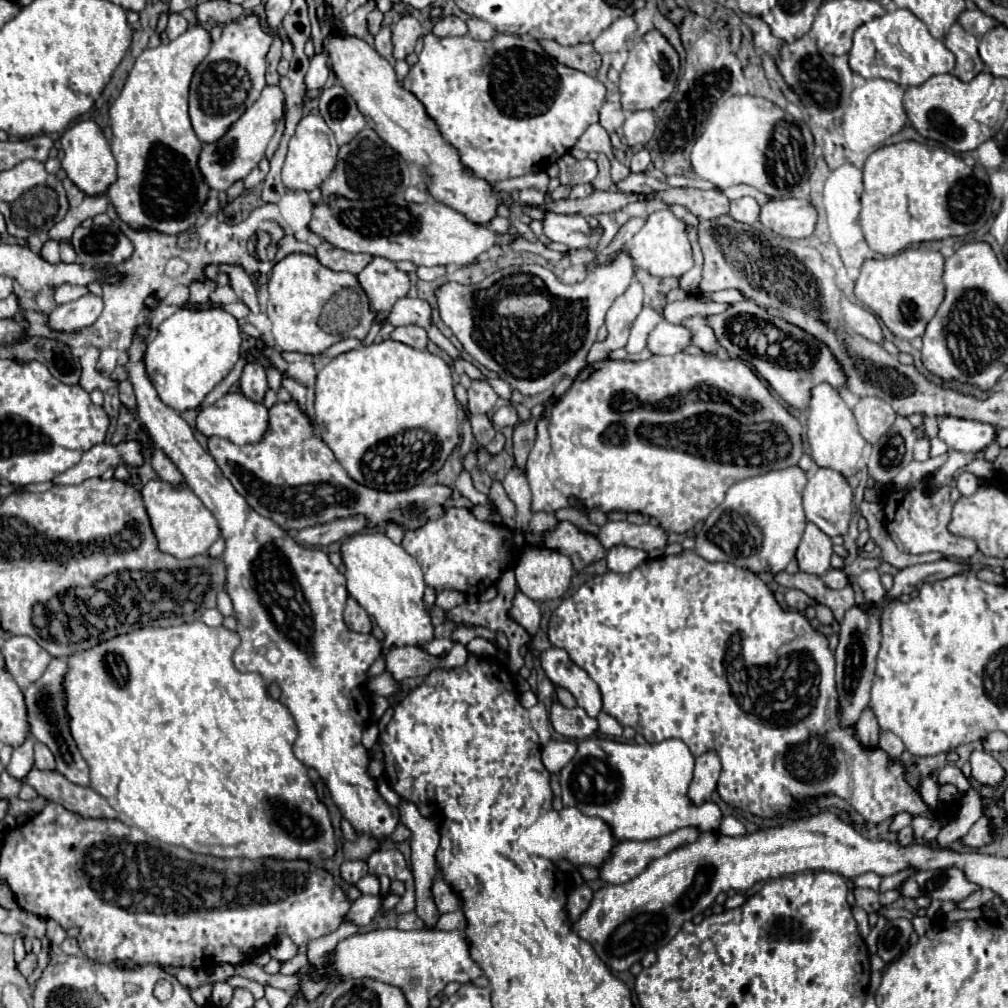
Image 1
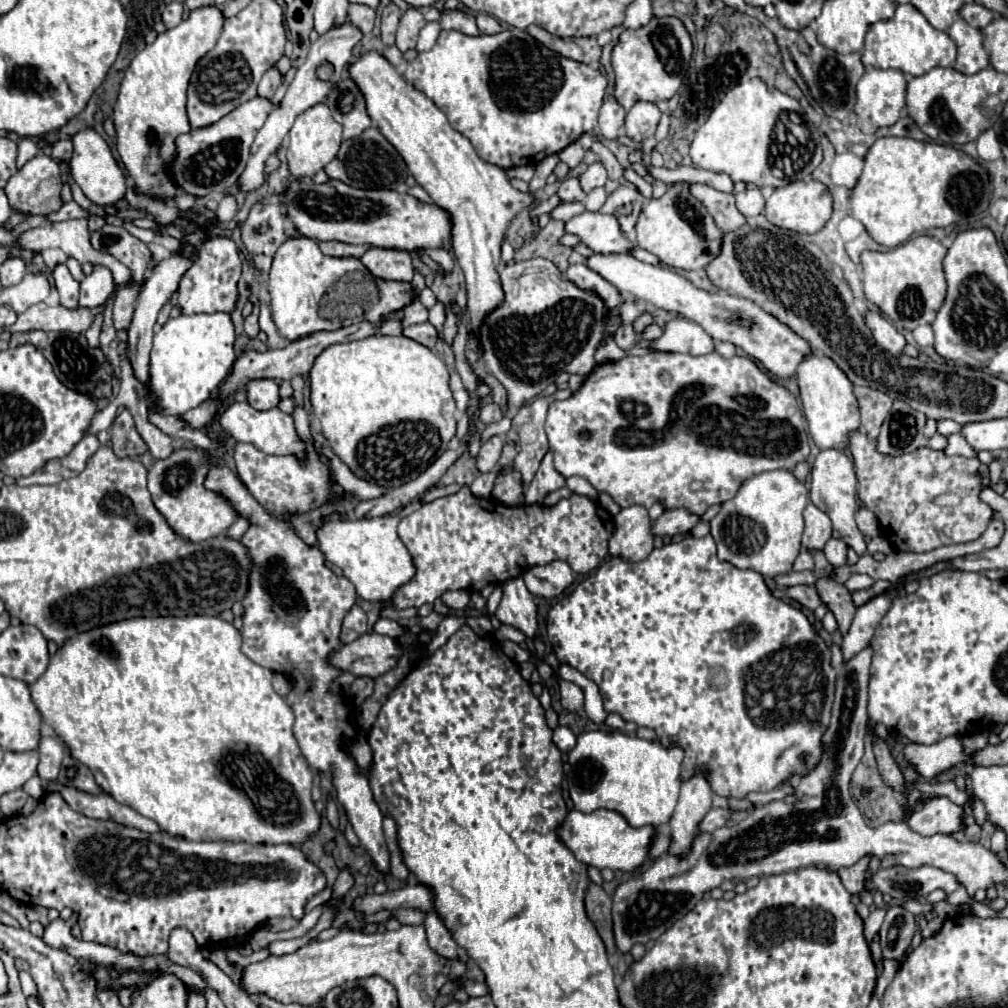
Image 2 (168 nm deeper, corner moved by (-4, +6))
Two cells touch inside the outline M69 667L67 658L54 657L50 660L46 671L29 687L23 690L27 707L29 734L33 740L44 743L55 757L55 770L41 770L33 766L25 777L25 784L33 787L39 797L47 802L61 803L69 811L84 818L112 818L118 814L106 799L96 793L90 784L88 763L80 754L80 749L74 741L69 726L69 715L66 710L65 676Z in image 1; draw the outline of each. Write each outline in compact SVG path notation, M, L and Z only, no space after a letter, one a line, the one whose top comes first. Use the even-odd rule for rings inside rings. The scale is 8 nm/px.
M54 657L50 660L46 671L29 687L23 690L25 705L27 707L27 720L29 734L33 740L44 743L55 757L55 771L59 771L64 778L75 785L89 786L88 763L80 754L80 749L74 741L69 726L69 715L66 710L67 698L65 696L65 676L69 667L67 658Z
M33 766L26 774L24 783L33 787L37 795L47 802L61 803L61 806L84 818L118 817L106 799L92 787L75 785L59 771L41 770Z

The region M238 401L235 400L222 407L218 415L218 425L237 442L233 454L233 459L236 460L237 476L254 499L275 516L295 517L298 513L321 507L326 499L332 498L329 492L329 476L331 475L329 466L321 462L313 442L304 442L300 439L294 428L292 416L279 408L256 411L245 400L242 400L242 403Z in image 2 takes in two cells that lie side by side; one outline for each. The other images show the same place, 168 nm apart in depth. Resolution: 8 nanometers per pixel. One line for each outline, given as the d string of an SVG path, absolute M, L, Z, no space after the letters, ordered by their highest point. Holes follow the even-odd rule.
M235 400L231 404L224 405L218 415L220 428L229 434L236 442L250 443L256 449L268 455L288 456L292 455L303 464L307 458L307 442L300 439L292 420L292 416L279 408L269 411L256 411L245 400L238 403Z
M237 442L233 455L241 483L264 509L275 516L295 517L298 513L321 507L326 499L332 498L329 466L321 462L313 442L307 442L307 458L303 464L292 455L268 455L244 442Z

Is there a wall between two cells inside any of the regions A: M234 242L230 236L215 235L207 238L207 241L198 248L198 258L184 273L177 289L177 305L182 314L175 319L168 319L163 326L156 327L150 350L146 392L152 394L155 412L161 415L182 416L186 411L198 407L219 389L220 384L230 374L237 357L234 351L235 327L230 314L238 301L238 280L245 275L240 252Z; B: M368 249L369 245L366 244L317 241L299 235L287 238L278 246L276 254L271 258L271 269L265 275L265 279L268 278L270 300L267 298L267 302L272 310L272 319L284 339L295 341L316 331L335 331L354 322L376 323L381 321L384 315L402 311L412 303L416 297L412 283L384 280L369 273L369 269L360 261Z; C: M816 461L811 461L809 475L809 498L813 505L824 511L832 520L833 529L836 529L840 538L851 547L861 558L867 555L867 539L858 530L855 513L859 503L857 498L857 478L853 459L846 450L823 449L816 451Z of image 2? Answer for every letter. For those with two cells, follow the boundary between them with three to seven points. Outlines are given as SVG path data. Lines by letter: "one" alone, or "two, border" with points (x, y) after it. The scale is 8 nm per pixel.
A: two, border (180, 314), (195, 312), (211, 313), (216, 311), (229, 314)
B: two, border (317, 241), (317, 246), (325, 254), (330, 256), (355, 256), (359, 259)
C: one

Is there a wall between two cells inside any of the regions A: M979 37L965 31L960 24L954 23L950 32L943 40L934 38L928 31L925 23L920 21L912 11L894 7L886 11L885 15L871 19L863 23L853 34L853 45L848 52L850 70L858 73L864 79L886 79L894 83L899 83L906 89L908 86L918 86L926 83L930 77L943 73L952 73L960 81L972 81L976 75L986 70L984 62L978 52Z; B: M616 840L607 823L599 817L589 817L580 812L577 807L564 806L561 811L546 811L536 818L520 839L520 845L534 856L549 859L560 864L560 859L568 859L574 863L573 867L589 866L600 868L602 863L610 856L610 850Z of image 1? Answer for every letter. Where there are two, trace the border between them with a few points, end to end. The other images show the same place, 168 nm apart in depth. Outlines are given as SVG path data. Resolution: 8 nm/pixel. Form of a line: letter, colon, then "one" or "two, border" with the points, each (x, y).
A: two, border (943, 40), (943, 44), (955, 56), (953, 71)
B: one

